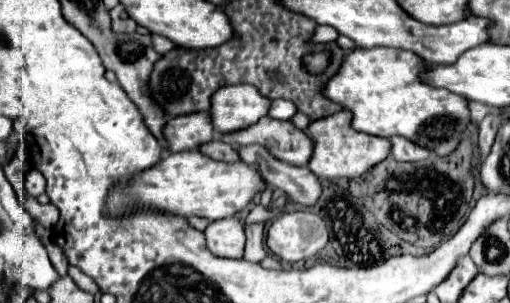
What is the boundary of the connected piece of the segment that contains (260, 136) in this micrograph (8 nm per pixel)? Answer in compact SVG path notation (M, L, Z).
M270 116L260 118L254 126L248 126L246 130L220 134L218 138L236 150L246 144L262 144L266 146L266 150L270 150L270 154L274 154L274 158L292 166L306 166L312 154L312 140L306 132L298 130L288 120L282 122Z

